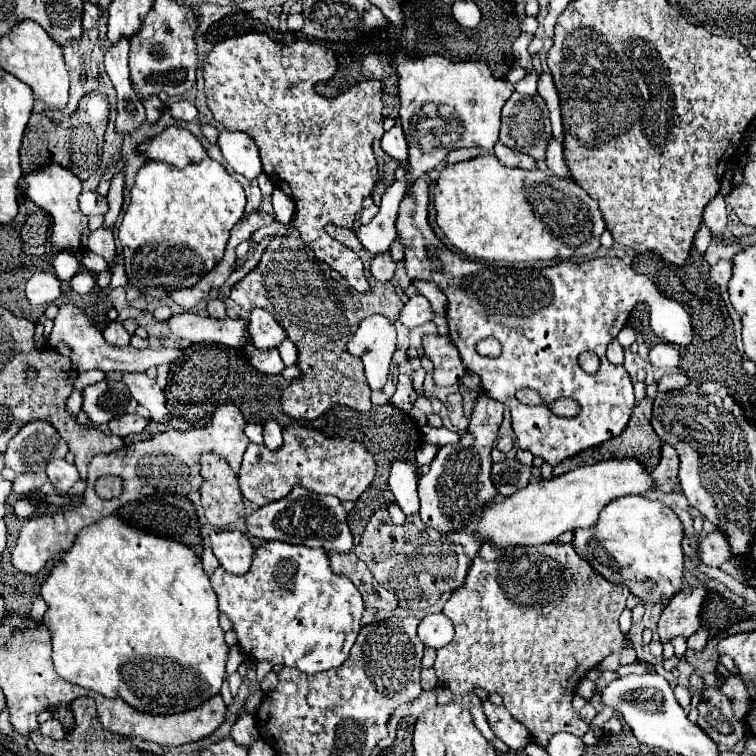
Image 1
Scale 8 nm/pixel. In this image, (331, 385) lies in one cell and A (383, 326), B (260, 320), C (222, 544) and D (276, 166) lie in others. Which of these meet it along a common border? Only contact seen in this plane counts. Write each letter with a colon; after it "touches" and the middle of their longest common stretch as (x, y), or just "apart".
A: touches (358, 355)
B: touches (273, 317)
C: apart
D: touches (330, 266)

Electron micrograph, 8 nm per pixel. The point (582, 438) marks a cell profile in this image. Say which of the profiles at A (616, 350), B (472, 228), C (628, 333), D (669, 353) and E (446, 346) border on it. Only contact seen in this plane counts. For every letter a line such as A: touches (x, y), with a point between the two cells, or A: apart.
A: touches (606, 355)
B: touches (473, 258)
C: touches (620, 331)
D: touches (669, 343)
E: touches (455, 347)

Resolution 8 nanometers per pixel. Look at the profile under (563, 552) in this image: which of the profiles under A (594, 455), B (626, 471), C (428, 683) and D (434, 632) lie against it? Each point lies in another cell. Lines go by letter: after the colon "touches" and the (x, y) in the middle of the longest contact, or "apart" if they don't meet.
A: apart
B: touches (500, 547)
C: touches (435, 675)
D: touches (453, 630)

